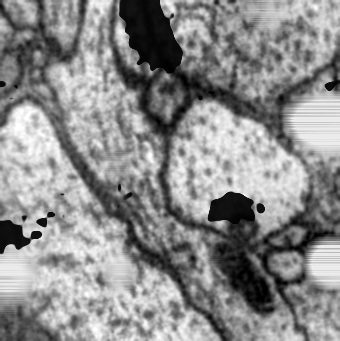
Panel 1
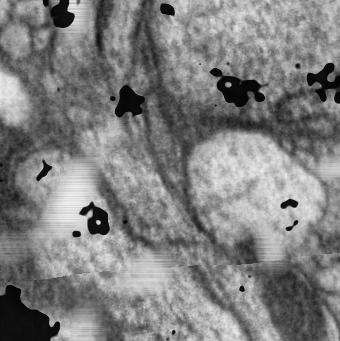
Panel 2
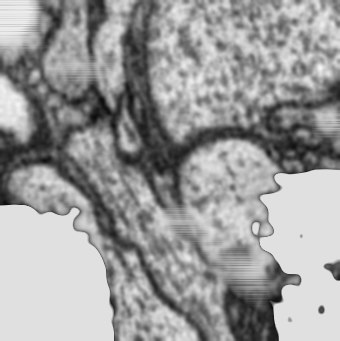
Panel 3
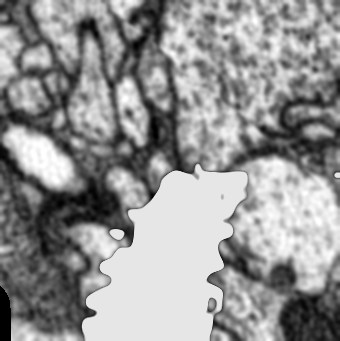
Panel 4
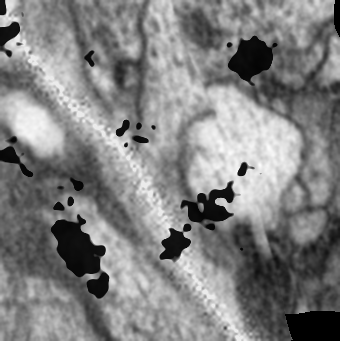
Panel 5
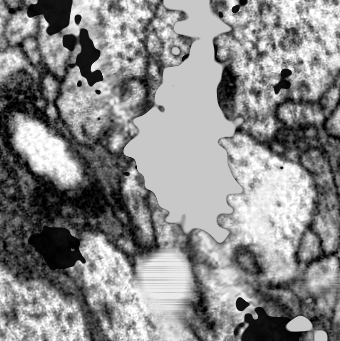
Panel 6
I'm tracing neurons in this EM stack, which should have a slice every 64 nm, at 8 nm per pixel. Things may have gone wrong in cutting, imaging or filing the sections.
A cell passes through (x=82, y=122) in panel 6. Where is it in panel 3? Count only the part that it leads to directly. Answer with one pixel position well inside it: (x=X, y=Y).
(x=66, y=62)

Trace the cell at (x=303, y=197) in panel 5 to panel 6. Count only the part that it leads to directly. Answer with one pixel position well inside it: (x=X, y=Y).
(x=311, y=248)

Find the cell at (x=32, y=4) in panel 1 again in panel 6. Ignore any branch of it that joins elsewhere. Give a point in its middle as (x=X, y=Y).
(x=24, y=24)

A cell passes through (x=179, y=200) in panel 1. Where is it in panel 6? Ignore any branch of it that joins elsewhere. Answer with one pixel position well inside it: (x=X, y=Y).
(x=257, y=205)

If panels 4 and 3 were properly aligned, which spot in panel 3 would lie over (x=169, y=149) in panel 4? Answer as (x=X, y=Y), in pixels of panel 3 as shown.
(x=141, y=122)

